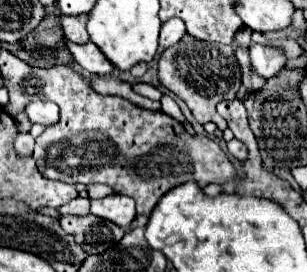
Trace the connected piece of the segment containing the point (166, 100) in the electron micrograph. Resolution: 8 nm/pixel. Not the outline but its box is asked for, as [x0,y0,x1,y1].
[162,95,182,119]

